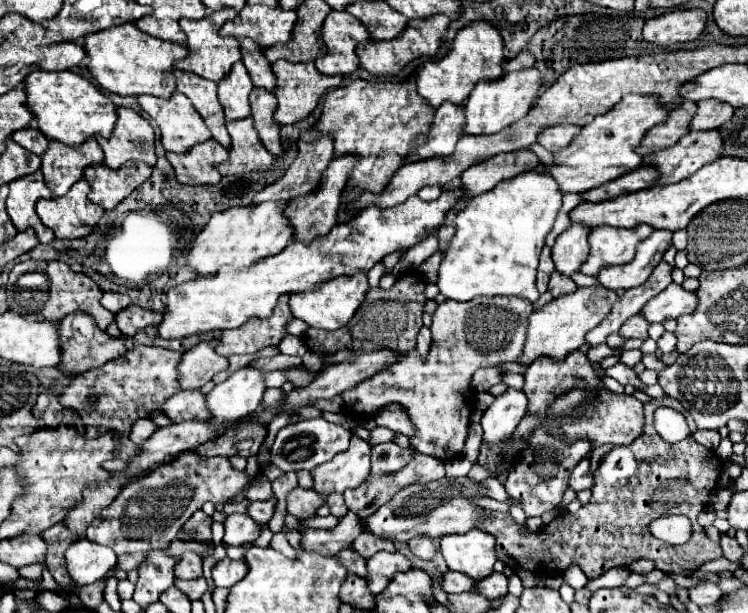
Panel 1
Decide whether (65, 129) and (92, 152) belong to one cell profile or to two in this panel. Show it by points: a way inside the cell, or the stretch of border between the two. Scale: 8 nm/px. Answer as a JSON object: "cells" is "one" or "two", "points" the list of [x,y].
{"cells":"two","points":[[49,140],[56,140],[69,145],[71,148],[78,148],[78,145],[82,145],[90,137],[96,137]]}

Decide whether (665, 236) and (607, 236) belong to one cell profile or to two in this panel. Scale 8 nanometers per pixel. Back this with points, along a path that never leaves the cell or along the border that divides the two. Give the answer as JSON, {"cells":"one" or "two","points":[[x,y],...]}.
{"cells":"two","points":[[597,277],[602,269],[633,261],[637,246],[646,237],[649,237],[654,232],[654,229]]}

